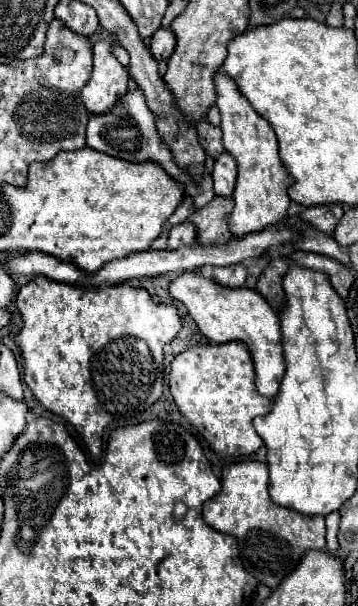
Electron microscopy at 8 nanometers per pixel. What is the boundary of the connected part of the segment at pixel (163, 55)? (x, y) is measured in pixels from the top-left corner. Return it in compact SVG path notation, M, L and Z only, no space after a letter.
M157 29L151 37L151 53L155 57L155 61L163 61L169 59L175 47L175 35L171 33L171 29Z

